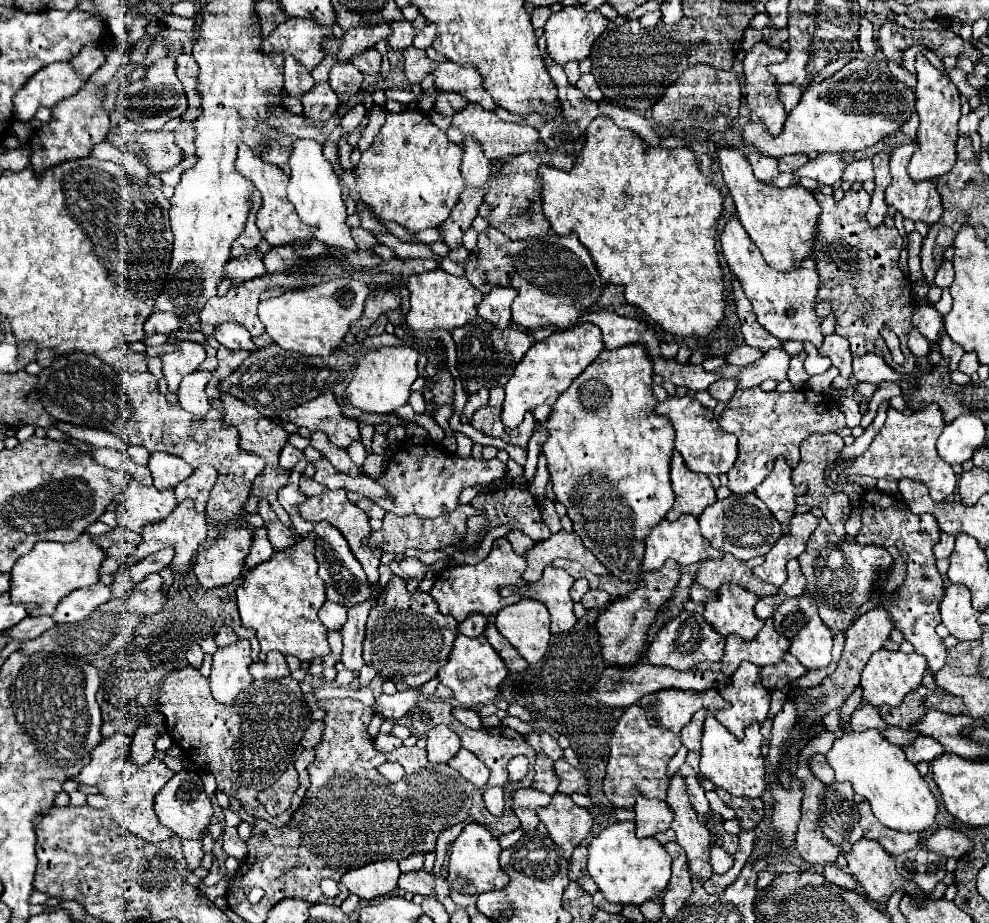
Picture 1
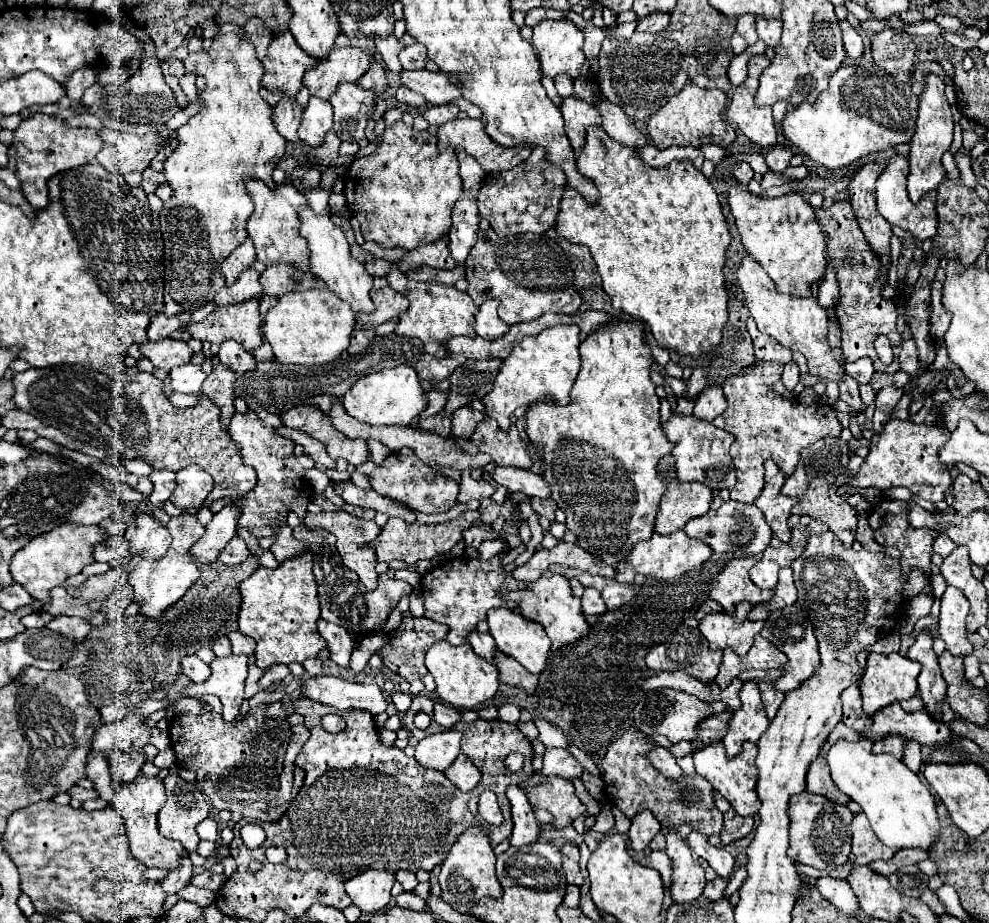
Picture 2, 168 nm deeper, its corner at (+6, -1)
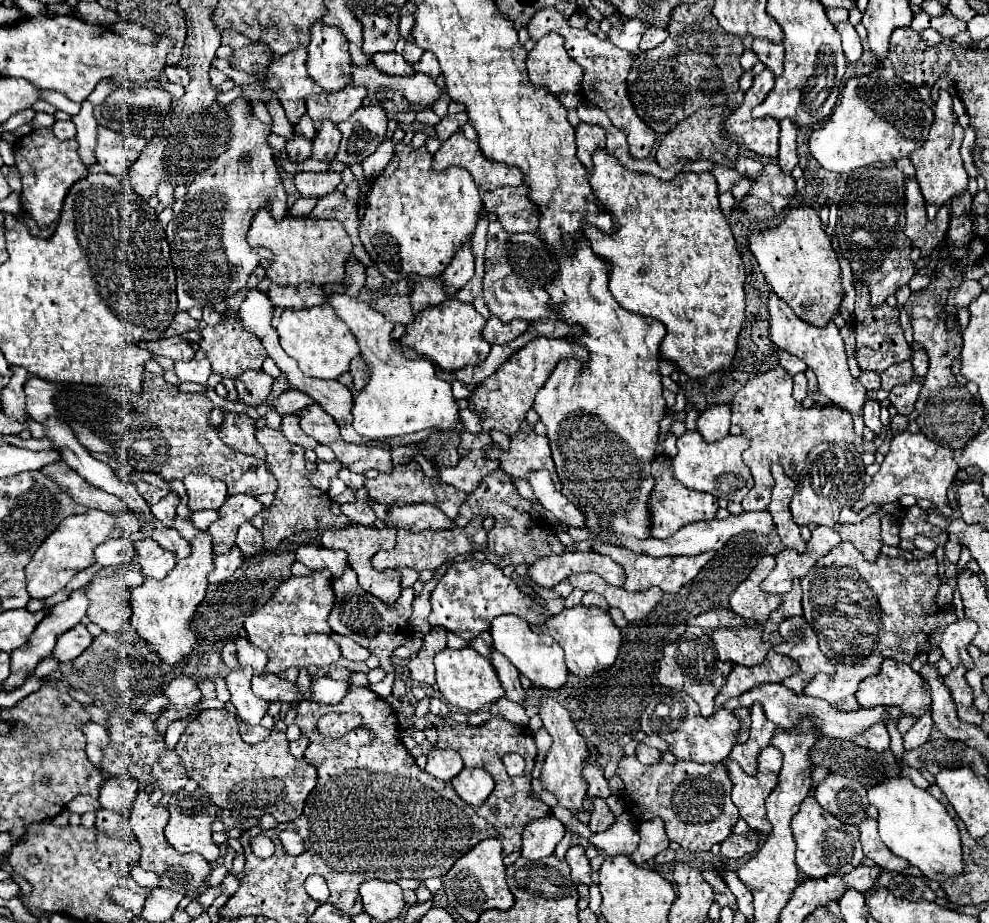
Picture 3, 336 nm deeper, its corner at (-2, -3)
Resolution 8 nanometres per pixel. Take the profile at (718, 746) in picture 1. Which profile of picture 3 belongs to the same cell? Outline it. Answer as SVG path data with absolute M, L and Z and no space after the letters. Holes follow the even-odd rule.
M771 745L761 751L761 755L759 755L759 769L757 769L757 775L753 775L753 777L745 775L743 769L739 767L739 763L735 763L735 761L731 761L731 759L725 761L725 765L727 765L727 769L729 769L729 775L731 775L731 781L733 781L731 799L733 799L733 803L735 803L737 809L739 809L739 817L745 819L751 829L755 829L755 831L759 831L759 833L765 833L765 835L771 833L771 823L769 823L769 819L767 819L767 815L765 815L765 799L769 797L769 793L771 793L771 791L775 789L775 785L777 785L777 777L779 777L779 771L781 771L781 763L783 763L781 751L775 749L775 747L771 747Z

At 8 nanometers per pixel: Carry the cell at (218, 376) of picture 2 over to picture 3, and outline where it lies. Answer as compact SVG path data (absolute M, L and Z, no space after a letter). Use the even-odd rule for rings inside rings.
M225 413L225 423L219 431L219 437L223 439L225 445L235 447L239 453L253 455L257 459L265 459L265 451L255 439L255 427L253 421L245 415L235 415L235 413Z

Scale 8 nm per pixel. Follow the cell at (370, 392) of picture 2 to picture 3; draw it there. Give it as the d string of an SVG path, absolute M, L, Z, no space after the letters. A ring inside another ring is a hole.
M335 293L329 297L333 311L347 323L361 347L361 359L369 369L367 385L355 399L353 405L353 427L365 439L391 439L423 429L435 429L441 433L457 431L461 433L465 425L461 423L459 407L451 395L451 383L435 375L435 365L429 359L410 359L392 343L393 323L381 313L373 311L369 303L359 297L349 297Z

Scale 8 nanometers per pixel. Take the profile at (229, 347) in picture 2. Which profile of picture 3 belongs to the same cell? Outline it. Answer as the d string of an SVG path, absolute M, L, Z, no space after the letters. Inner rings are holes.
M245 371L235 379L239 401L253 407L267 401L271 393L271 385L273 385L273 379L265 371Z

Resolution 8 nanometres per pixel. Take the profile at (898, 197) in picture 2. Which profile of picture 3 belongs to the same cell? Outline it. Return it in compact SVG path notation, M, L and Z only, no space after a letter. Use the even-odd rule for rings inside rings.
M907 179L905 183L905 211L907 211L907 225L905 225L905 235L911 239L915 247L921 249L921 257L929 257L933 249L937 249L947 235L949 227L949 207L941 207L937 217L933 221L927 219L925 213L925 199L919 191L919 185L915 179Z

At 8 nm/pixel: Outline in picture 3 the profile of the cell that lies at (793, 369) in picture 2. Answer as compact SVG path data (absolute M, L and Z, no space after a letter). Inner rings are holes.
M797 373L793 375L793 381L795 381L795 387L793 387L793 397L797 401L803 401L807 397L807 379L805 379L805 373Z

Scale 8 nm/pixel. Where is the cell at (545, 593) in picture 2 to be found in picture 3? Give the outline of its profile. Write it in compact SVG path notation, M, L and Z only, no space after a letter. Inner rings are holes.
M577 605L573 609L563 609L561 615L551 617L547 623L535 625L533 631L551 635L563 647L567 669L577 677L591 677L597 671L611 667L615 663L615 659L619 655L619 647L623 643L621 631L615 627L609 611L587 609L583 605Z

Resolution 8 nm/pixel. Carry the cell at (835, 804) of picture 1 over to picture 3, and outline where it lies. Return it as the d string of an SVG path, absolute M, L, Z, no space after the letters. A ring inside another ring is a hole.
M807 797L799 813L791 821L793 837L797 843L797 867L811 879L821 879L823 875L845 875L847 871L859 867L865 859L859 843L857 827L849 827L825 811L813 797Z

